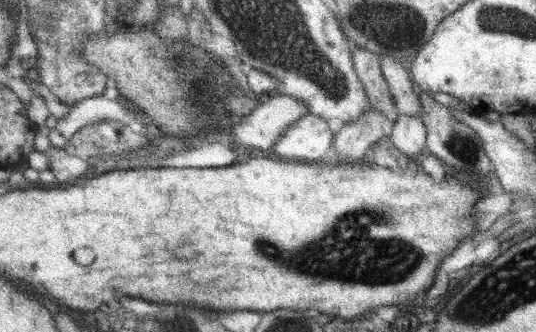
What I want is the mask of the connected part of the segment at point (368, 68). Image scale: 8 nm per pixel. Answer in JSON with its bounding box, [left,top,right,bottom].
[351,43,399,121]

